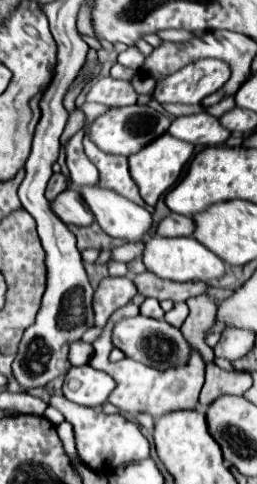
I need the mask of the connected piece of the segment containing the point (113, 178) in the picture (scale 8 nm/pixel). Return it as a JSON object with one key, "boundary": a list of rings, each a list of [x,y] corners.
{"boundary":[[[88,135],[84,137],[84,149],[88,159],[98,167],[100,171],[100,181],[98,185],[104,189],[112,189],[116,193],[120,193],[122,197],[134,201],[136,205],[144,205],[136,183],[130,177],[128,171],[128,159],[126,157],[118,157],[118,155],[108,155],[104,151],[100,151],[90,139]]]}

